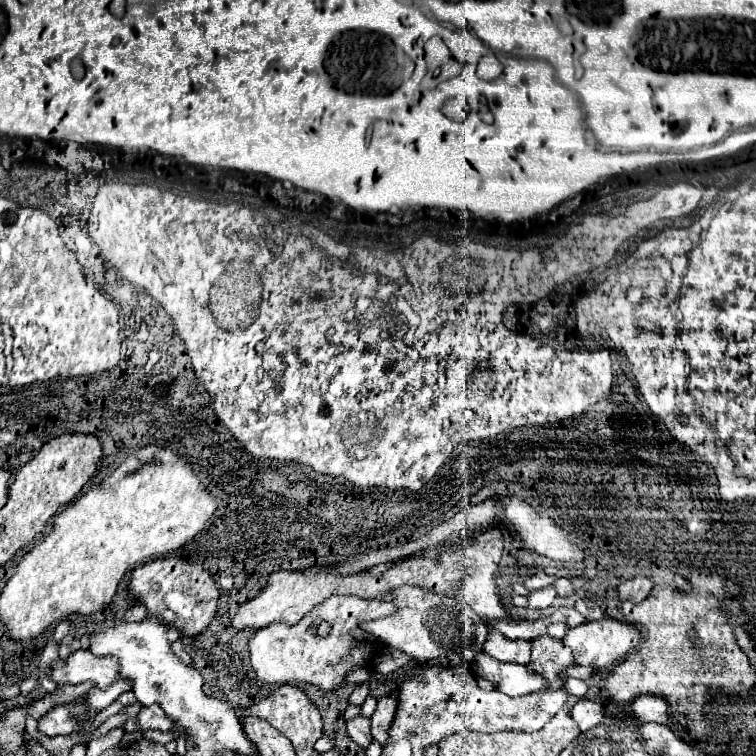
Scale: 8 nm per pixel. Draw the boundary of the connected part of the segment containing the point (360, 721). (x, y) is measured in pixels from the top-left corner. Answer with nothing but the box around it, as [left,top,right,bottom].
[346,716,372,748]

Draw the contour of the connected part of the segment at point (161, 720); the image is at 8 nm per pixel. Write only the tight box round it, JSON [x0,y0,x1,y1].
[138,704,174,732]

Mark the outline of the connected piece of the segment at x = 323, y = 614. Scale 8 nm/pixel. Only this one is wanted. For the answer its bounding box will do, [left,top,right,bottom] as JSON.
[248,596,396,690]

